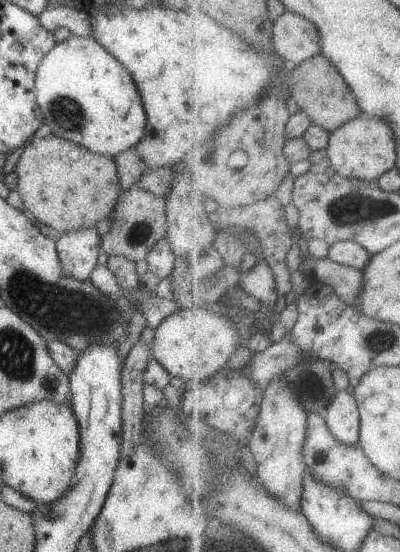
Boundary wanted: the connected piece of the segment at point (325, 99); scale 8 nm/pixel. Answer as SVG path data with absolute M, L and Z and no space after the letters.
M324 53L309 58L302 64L294 65L290 84L293 98L300 109L312 116L314 125L324 126L331 133L335 133L347 122L356 120L363 112L363 107L360 106L359 99L352 86L350 86L344 74L338 70L334 61L330 60Z

